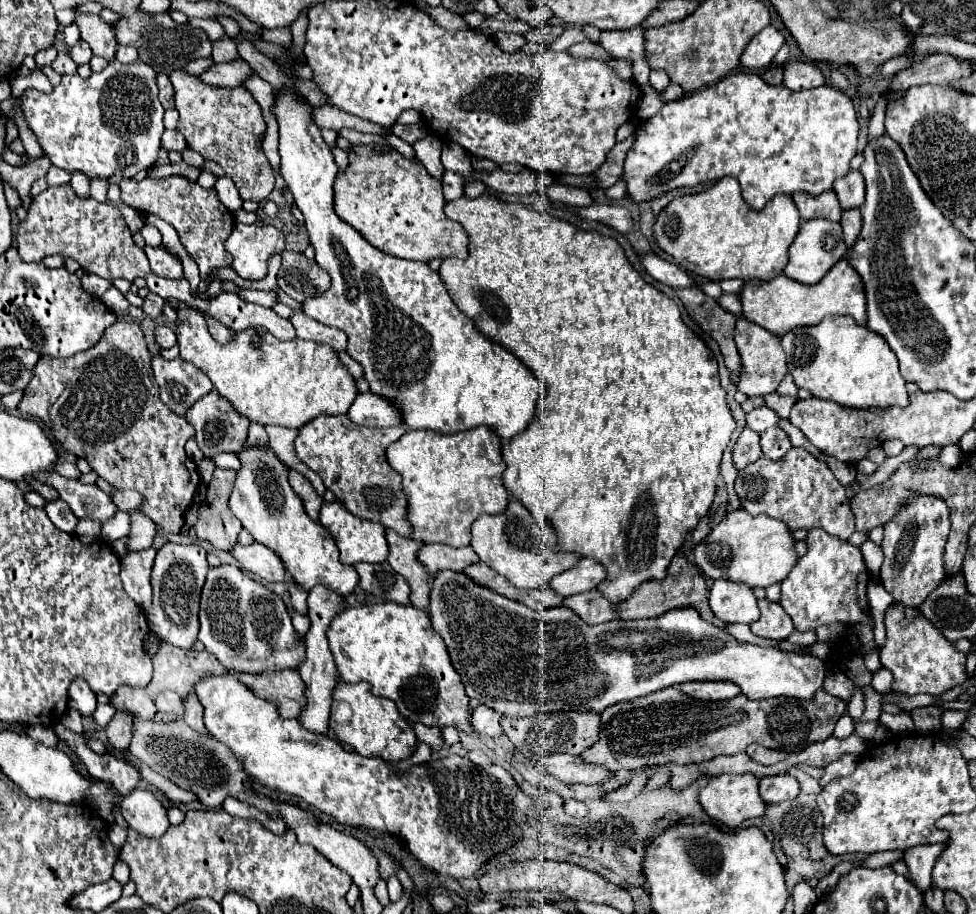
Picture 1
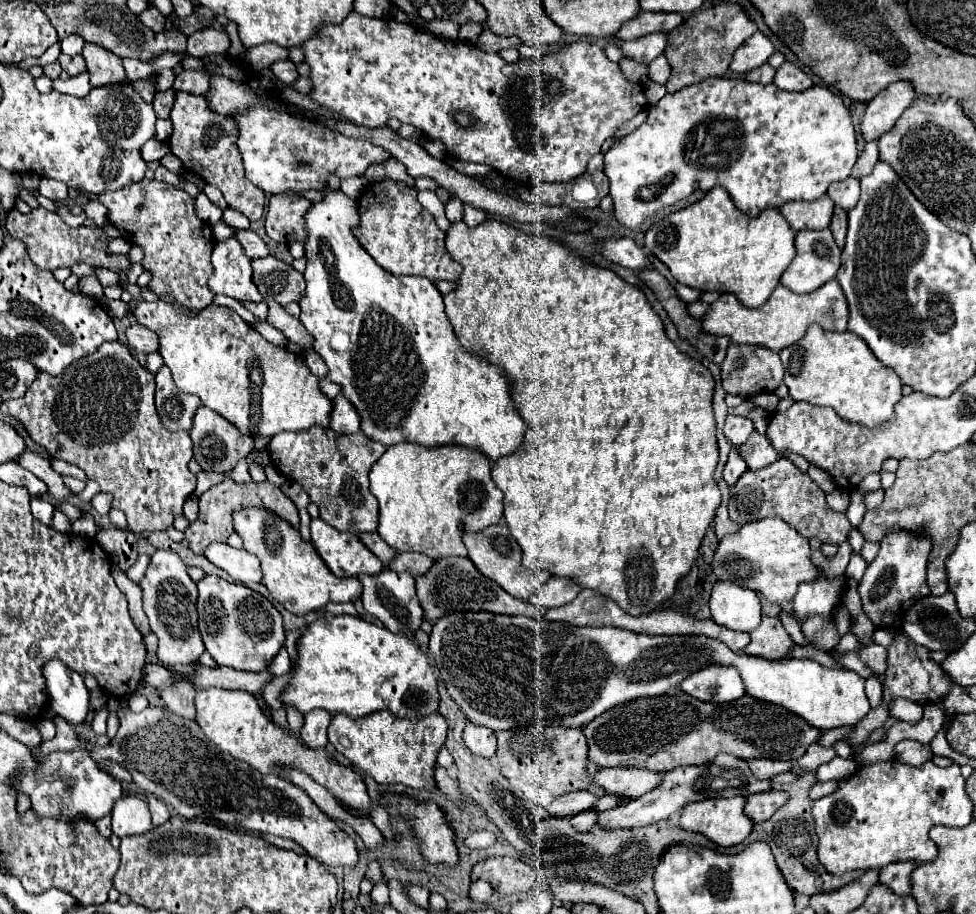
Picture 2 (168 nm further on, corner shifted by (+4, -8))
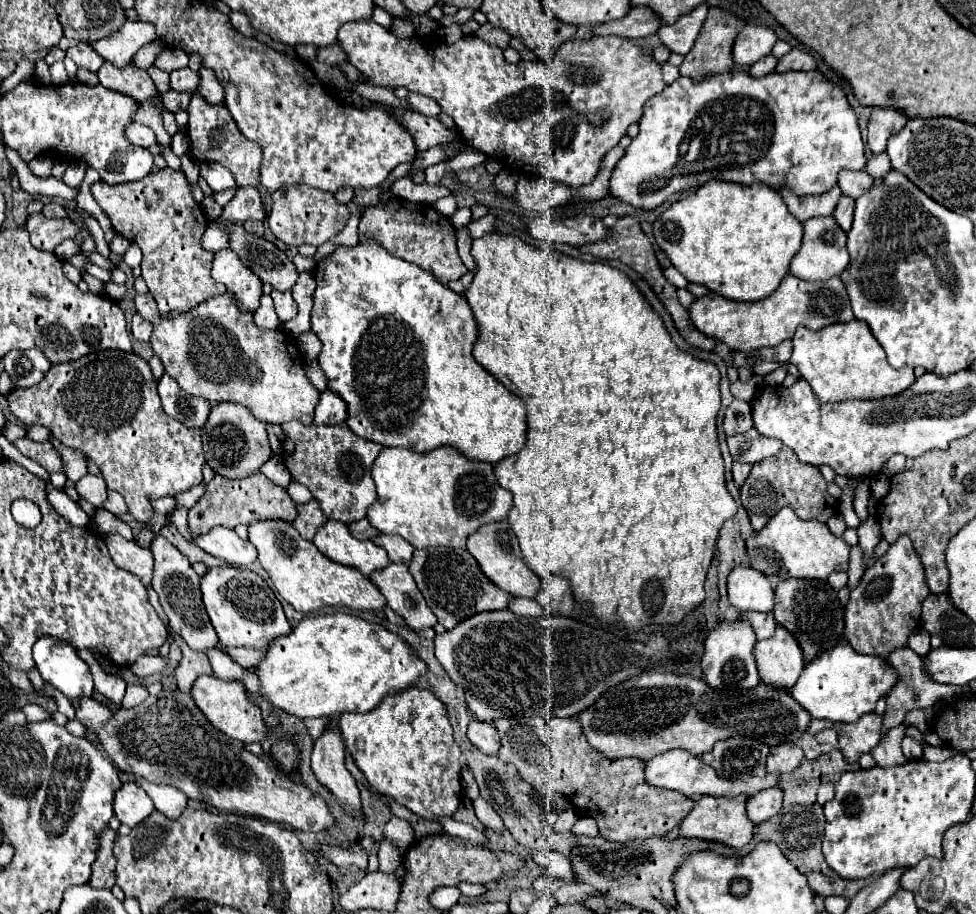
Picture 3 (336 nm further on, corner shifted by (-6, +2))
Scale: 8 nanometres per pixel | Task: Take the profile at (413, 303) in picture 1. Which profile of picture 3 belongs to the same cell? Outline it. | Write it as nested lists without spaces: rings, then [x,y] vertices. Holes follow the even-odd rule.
[[[366,239],[358,241],[354,247],[338,245],[336,251],[322,259],[316,269],[314,269],[314,279],[316,279],[316,291],[314,291],[314,309],[312,309],[312,331],[318,335],[322,341],[322,353],[318,357],[320,367],[330,379],[330,389],[338,393],[346,403],[348,403],[348,427],[374,443],[380,443],[382,447],[410,447],[416,451],[432,451],[440,445],[452,445],[460,453],[464,451],[466,457],[474,461],[488,461],[488,463],[498,463],[500,459],[514,455],[516,451],[522,449],[522,443],[526,441],[526,405],[520,397],[510,393],[494,375],[490,375],[484,367],[480,367],[474,357],[472,357],[472,343],[476,339],[476,321],[472,317],[472,311],[468,307],[468,301],[464,295],[454,293],[448,285],[440,283],[430,271],[424,271],[404,259],[398,259],[390,255],[376,239]]]

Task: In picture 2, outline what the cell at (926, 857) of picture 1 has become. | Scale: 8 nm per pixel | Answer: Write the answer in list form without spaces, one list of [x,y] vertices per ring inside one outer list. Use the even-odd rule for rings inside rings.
[[[902,861],[894,865],[886,865],[886,869],[880,869],[878,883],[886,885],[896,895],[910,895],[910,873],[914,871],[914,867],[916,865]]]

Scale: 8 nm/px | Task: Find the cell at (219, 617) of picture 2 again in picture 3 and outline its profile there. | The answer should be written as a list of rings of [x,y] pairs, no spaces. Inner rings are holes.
[[[212,567],[200,579],[200,589],[208,617],[224,647],[252,647],[264,651],[270,639],[288,635],[292,629],[282,603],[276,599],[268,583],[254,571],[238,567]]]

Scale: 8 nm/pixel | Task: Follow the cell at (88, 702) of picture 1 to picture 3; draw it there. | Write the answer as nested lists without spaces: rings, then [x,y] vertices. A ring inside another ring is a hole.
[[[42,637],[34,643],[32,657],[44,681],[62,695],[68,699],[92,697],[94,683],[90,667],[72,645],[62,643],[60,639]]]

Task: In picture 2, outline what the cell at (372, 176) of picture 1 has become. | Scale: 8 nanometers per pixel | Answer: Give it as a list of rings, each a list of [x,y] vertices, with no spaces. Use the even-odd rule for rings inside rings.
[[[396,181],[374,183],[358,199],[358,213],[360,213],[360,227],[356,229],[356,237],[360,239],[362,247],[370,253],[370,257],[380,267],[390,271],[392,275],[418,275],[418,277],[426,277],[430,281],[440,281],[440,279],[458,281],[458,277],[462,273],[462,267],[446,251],[444,231],[438,229],[434,217],[418,203],[414,189],[408,189],[406,185],[396,183]]]

